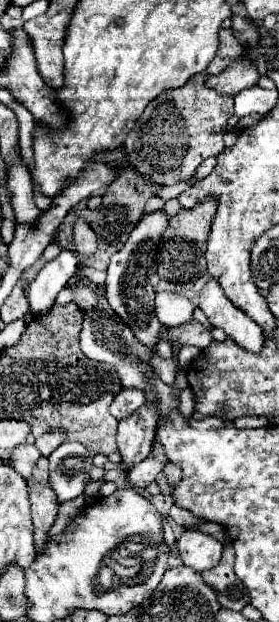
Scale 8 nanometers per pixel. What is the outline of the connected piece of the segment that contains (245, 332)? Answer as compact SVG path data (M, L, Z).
M209 279L199 297L199 309L207 315L211 327L221 327L241 349L249 353L261 353L263 331L251 321L239 307L235 307L215 279Z

